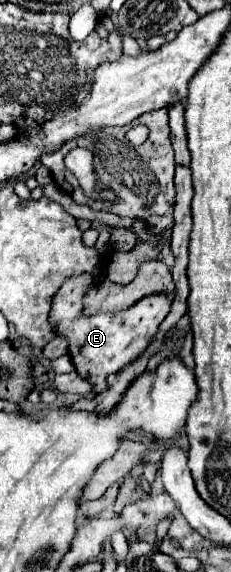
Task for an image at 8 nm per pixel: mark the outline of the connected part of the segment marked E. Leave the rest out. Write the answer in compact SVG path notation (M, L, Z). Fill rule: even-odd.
M82 273L80 277L64 279L62 287L52 297L52 309L48 321L52 323L56 335L68 341L68 355L72 357L76 373L92 385L94 393L100 393L108 387L106 385L108 373L120 371L148 347L148 343L156 335L158 325L170 313L172 299L166 293L152 293L142 297L124 311L96 313L86 317L82 315L82 309L84 309L84 297L94 287L92 279L94 279L92 273Z

